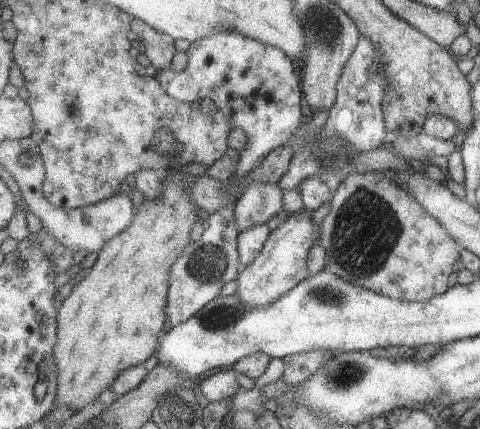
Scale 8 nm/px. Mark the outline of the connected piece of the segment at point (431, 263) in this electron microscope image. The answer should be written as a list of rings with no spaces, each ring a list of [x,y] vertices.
[[[382,172],[350,173],[340,183],[331,199],[330,212],[320,216],[319,242],[328,255],[326,271],[390,299],[409,302],[424,302],[442,295],[449,288],[452,265],[462,250],[444,226],[426,213],[410,191],[402,189],[390,179],[390,175]]]

